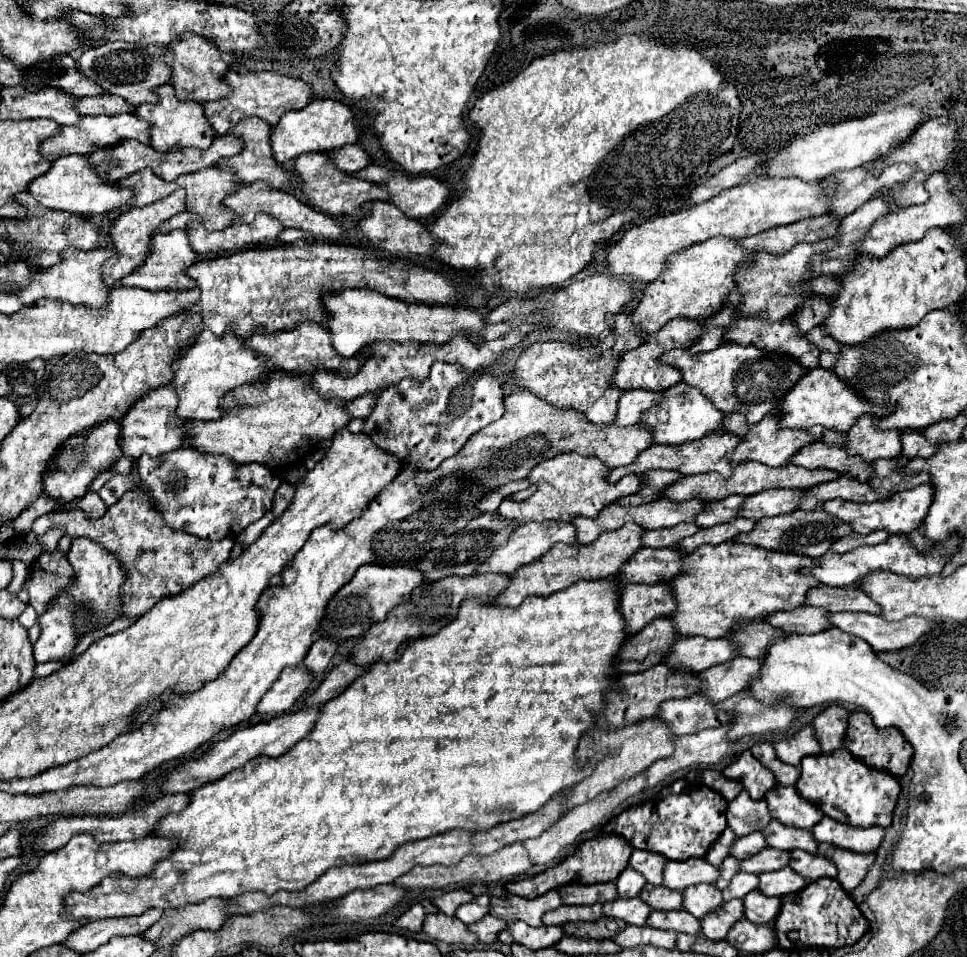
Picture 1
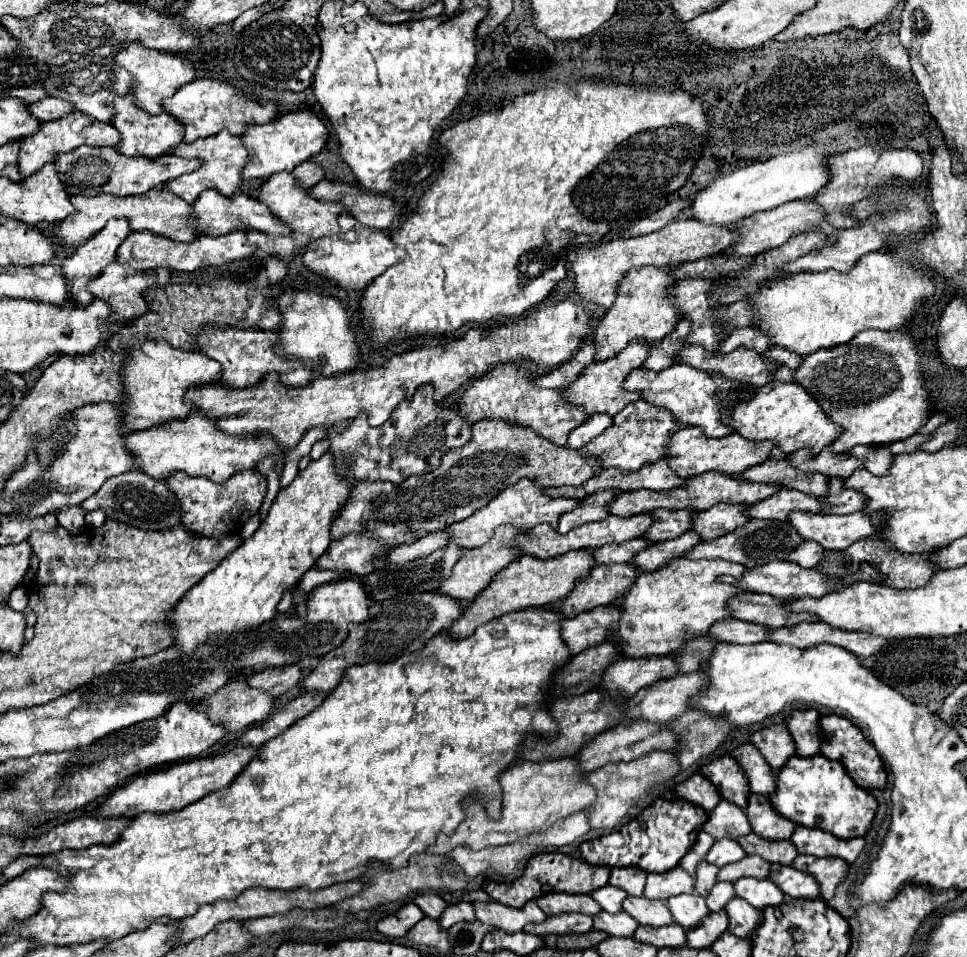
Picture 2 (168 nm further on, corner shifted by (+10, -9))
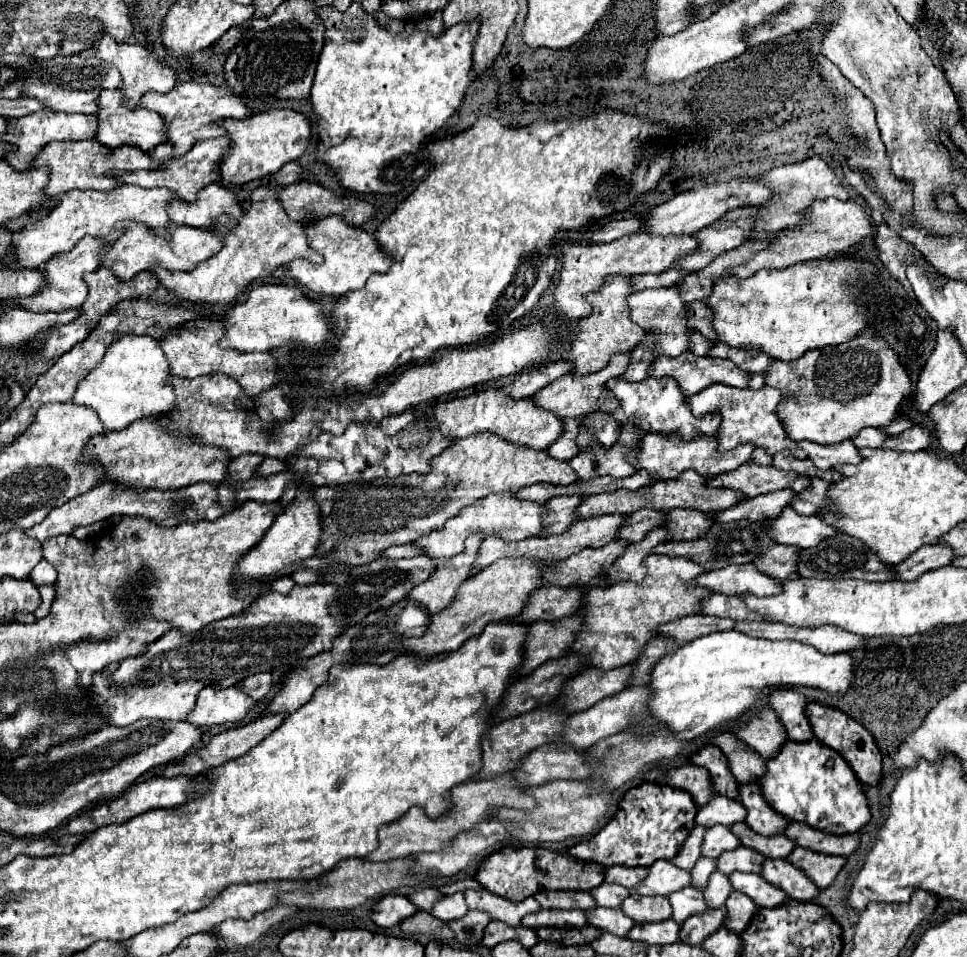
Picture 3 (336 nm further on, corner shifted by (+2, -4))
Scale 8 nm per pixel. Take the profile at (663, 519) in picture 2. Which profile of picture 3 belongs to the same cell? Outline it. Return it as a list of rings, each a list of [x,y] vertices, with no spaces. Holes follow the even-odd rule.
[[[639,509],[631,515],[627,515],[627,523],[623,523],[623,527],[619,529],[619,541],[627,541],[627,543],[635,543],[639,539],[643,539],[643,535],[655,527],[659,527],[665,519],[663,511],[655,511],[655,509]]]

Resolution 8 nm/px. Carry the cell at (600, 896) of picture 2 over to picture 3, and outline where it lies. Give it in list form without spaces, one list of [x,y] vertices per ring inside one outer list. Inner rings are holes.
[[[601,883],[599,887],[589,891],[599,907],[619,907],[621,901],[629,895],[629,891],[621,885],[611,885],[611,883]]]

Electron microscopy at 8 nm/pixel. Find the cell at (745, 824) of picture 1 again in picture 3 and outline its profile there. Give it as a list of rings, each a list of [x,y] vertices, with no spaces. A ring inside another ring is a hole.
[[[713,795],[713,799],[707,805],[697,809],[695,823],[703,825],[703,827],[713,827],[713,825],[731,827],[733,823],[743,821],[745,815],[747,815],[747,811],[739,801],[727,799],[723,795]]]

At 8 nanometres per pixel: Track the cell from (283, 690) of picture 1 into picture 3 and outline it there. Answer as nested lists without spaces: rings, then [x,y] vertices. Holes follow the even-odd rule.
[[[239,687],[227,689],[203,689],[195,703],[191,715],[187,715],[187,723],[195,725],[215,725],[215,723],[229,723],[241,721],[251,709],[255,701],[247,697]]]

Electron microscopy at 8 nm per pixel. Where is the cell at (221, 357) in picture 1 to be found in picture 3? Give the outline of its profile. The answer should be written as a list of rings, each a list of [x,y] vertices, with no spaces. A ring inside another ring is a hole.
[[[125,333],[107,347],[105,359],[85,375],[71,401],[97,411],[107,431],[119,431],[137,419],[161,415],[173,407],[175,393],[167,377],[169,365],[159,341],[149,335]]]

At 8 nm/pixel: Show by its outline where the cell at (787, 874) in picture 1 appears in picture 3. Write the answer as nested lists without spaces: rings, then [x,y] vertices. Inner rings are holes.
[[[731,873],[729,881],[735,891],[741,891],[747,897],[751,897],[757,907],[775,907],[775,905],[781,905],[787,897],[771,883],[767,885],[767,881],[761,879],[761,875],[757,873]]]

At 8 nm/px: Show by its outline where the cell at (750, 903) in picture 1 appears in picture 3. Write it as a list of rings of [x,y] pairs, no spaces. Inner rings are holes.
[[[731,891],[731,895],[725,901],[725,907],[727,907],[727,921],[723,923],[723,927],[735,931],[737,935],[747,929],[747,921],[757,909],[755,903],[747,895],[741,895],[739,891]]]

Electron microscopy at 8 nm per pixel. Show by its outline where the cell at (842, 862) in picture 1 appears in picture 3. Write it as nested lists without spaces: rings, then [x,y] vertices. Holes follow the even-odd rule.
[[[795,847],[791,855],[787,857],[797,869],[801,869],[819,889],[825,889],[833,883],[841,867],[845,865],[845,857],[833,857],[833,855],[823,855],[815,853],[803,847]]]

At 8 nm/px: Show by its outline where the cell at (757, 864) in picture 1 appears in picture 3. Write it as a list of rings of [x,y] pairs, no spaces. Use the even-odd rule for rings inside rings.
[[[739,845],[735,851],[725,851],[717,859],[717,871],[723,875],[731,875],[733,871],[745,871],[745,873],[759,873],[765,857],[757,851],[751,851],[749,847]]]

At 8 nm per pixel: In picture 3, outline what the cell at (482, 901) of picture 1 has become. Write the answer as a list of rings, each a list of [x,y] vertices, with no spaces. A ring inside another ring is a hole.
[[[453,893],[453,895],[445,895],[441,897],[435,907],[431,909],[431,915],[435,915],[441,921],[453,921],[459,919],[467,913],[467,905],[463,899],[463,893]]]

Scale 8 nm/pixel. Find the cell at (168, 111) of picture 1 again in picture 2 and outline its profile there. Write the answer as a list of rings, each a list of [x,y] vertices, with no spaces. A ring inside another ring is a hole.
[[[131,94],[127,96],[117,96],[113,102],[117,114],[113,118],[113,126],[119,130],[121,134],[121,142],[117,146],[117,150],[121,154],[127,156],[147,156],[147,158],[155,158],[155,156],[163,156],[163,154],[171,154],[173,148],[177,148],[183,142],[183,124],[179,124],[175,118],[171,118],[167,112],[163,114],[147,114],[141,108],[135,108],[135,100],[131,100]]]

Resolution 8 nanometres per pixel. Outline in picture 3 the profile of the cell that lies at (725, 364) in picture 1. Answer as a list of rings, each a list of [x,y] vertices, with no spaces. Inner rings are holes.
[[[669,377],[663,379],[643,379],[637,383],[627,383],[621,379],[609,379],[605,383],[605,387],[621,401],[621,415],[629,421],[633,421],[637,427],[641,427],[641,431],[645,433],[663,433],[663,435],[671,435],[671,433],[679,433],[681,439],[691,441],[699,435],[715,435],[721,423],[721,417],[717,413],[707,415],[703,419],[695,419],[689,405],[687,405],[687,395],[683,395],[677,387],[677,383]]]

